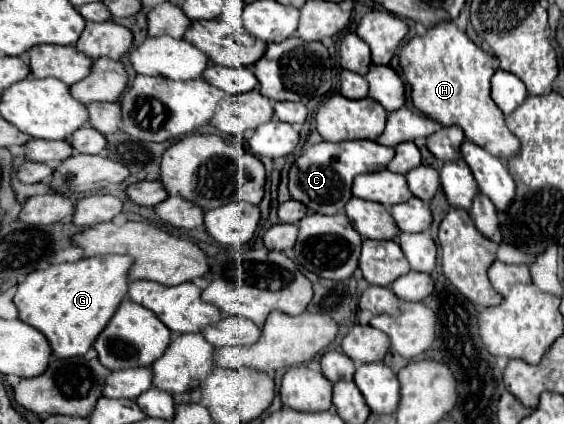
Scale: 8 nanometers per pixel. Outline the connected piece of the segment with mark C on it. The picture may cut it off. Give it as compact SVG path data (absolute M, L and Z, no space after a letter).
M340 141L340 143L316 143L308 147L290 167L288 171L288 189L290 197L304 203L308 209L322 213L322 215L336 215L338 211L344 211L344 205L352 197L352 181L360 173L370 171L382 171L386 169L386 163L394 157L394 149L382 147L376 141Z

